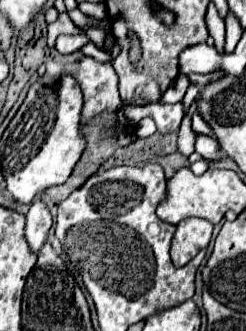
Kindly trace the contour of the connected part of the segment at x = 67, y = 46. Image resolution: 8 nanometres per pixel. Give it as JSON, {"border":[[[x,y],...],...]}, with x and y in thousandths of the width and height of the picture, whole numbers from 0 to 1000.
{"border":[[[337,100],[240,106],[240,112],[232,112],[232,130],[224,130],[224,148],[232,148],[248,166],[280,166],[280,160],[329,154],[337,136],[346,136],[346,106],[337,106]]]}

